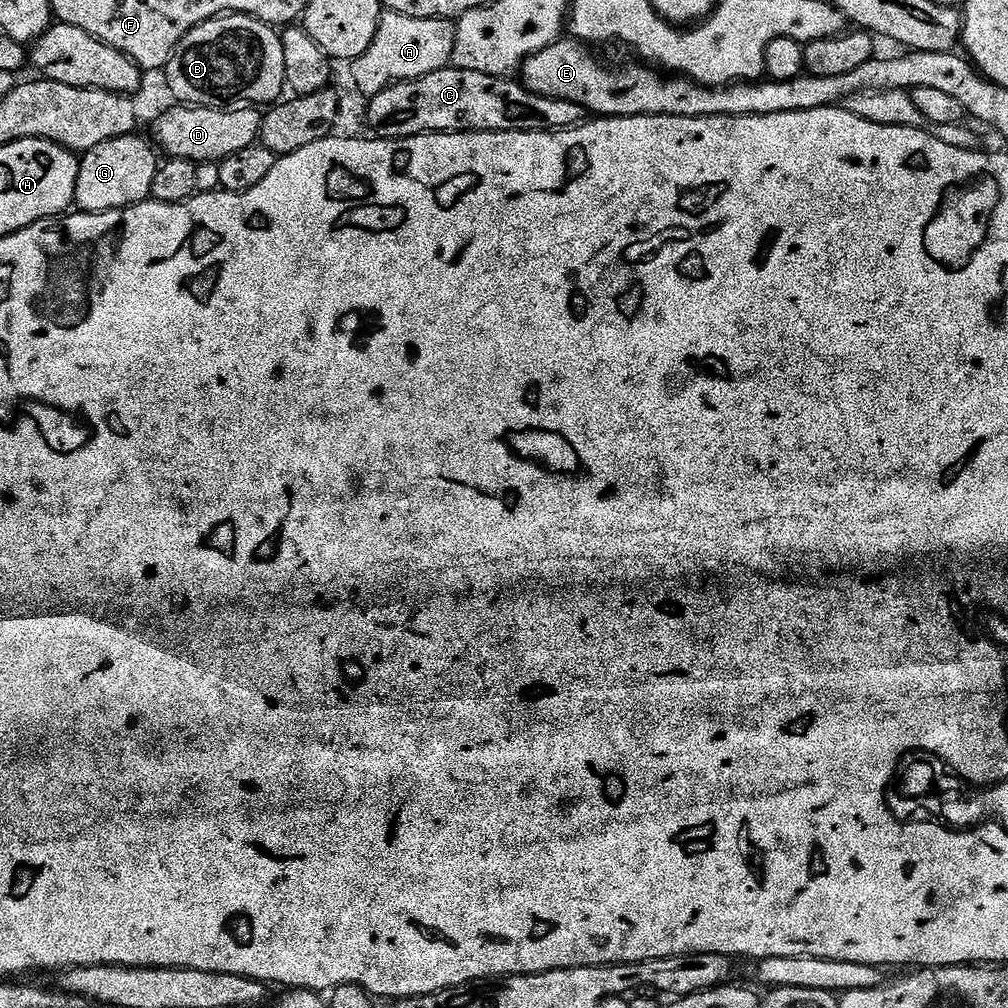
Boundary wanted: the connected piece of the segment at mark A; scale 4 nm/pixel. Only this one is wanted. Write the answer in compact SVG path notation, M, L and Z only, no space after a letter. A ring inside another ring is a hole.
M381 11L378 30L370 50L352 61L358 89L367 98L377 96L392 84L403 84L405 80L417 80L434 70L442 70L452 64L455 52L456 29L448 18L406 18L406 14Z

